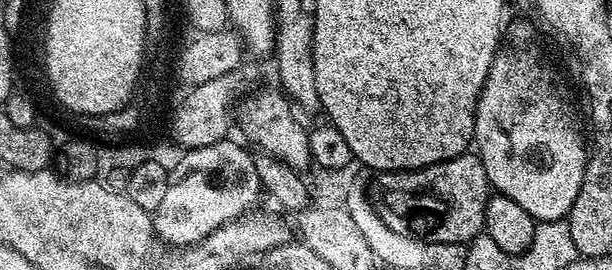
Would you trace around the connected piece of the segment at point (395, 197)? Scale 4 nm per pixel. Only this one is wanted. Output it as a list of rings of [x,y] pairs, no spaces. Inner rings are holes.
[[[464,154],[452,160],[430,164],[428,168],[414,168],[408,172],[380,172],[374,178],[376,180],[371,180],[369,184],[373,210],[377,210],[381,222],[389,226],[389,230],[405,234],[405,238],[417,238],[434,244],[466,245],[484,231],[485,206],[493,189],[478,155]]]

